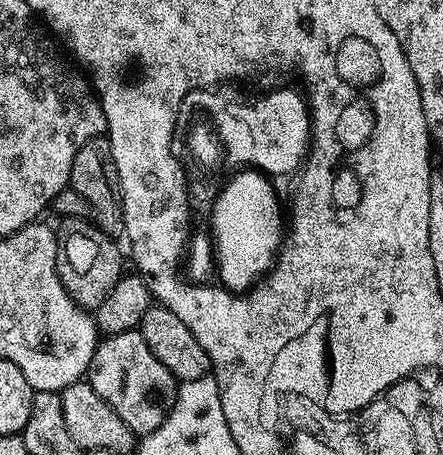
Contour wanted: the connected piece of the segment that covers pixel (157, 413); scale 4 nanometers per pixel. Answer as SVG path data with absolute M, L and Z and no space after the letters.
M140 329L102 337L89 365L87 381L103 400L107 400L107 404L111 404L111 408L115 408L115 412L119 412L119 420L123 420L123 424L137 436L155 432L155 428L167 420L179 385L176 376L159 364L155 352L147 348L147 340L143 340Z

